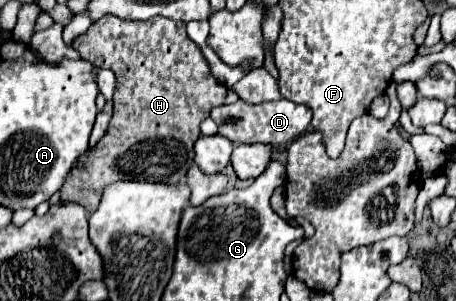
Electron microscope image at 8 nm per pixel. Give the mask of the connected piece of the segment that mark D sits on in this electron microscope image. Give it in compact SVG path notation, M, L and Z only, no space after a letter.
M238 100L234 104L224 104L210 110L210 118L218 124L218 130L222 136L230 138L234 144L272 144L282 146L294 142L300 134L304 134L310 128L312 120L312 108L306 104L296 104L290 100L270 100L262 104L248 104L244 100Z

